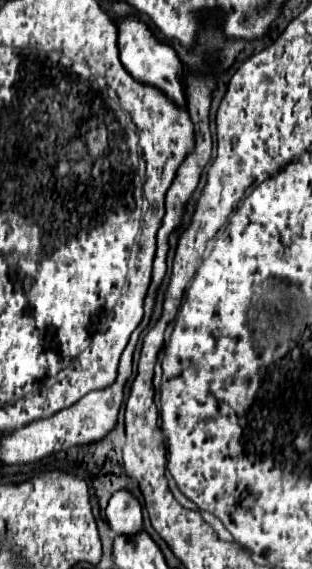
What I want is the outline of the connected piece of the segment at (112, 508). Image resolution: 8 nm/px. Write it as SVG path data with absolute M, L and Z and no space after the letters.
M127 488L115 492L107 506L107 522L115 534L135 534L143 528L141 504Z

